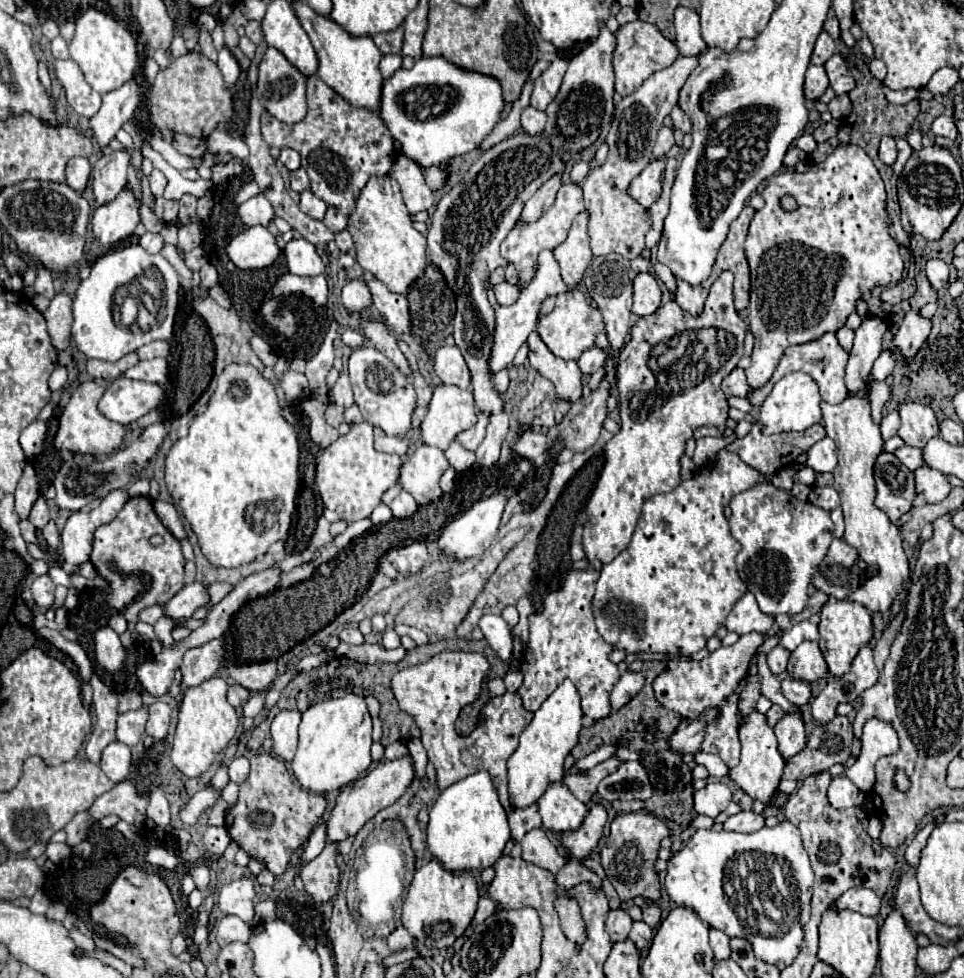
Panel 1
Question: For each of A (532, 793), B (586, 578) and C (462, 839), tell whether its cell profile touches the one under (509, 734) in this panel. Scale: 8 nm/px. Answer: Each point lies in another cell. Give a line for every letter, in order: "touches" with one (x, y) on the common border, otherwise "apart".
A: touches (509, 758)
B: touches (522, 703)
C: touches (492, 782)

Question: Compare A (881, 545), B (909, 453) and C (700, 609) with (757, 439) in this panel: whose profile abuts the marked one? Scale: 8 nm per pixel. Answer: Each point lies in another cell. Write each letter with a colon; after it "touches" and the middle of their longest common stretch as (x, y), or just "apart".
A: touches (824, 430)
B: apart
C: touches (745, 462)

